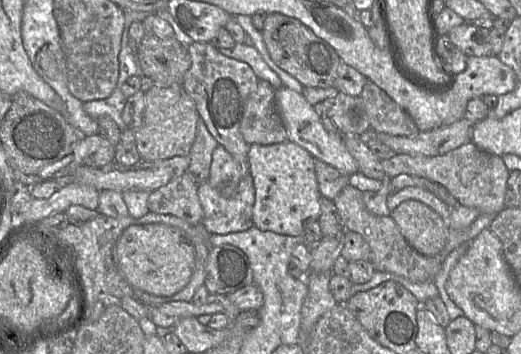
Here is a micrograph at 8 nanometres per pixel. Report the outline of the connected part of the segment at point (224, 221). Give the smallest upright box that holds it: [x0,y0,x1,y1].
[198,166,255,234]

